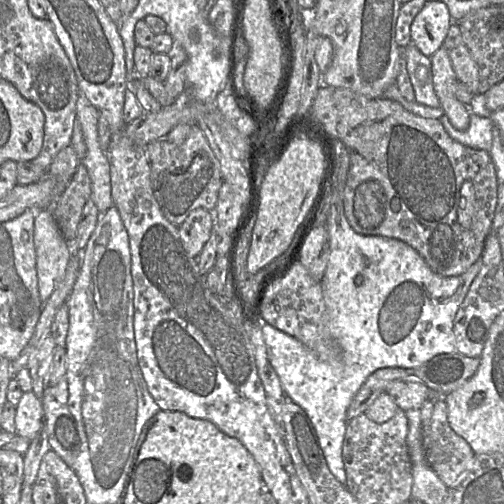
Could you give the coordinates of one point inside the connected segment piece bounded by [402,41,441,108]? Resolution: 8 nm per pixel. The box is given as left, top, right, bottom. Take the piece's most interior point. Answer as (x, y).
(419, 68)

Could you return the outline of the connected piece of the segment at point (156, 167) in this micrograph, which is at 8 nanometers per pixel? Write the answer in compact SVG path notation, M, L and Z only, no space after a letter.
M197 124L190 125L190 134L182 144L163 138L145 147L153 195L163 216L175 226L180 226L195 209L213 211L223 183L219 162L207 139Z

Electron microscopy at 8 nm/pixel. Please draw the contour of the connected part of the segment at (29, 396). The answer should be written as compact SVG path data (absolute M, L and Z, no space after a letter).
M33 391L24 392L16 406L15 425L18 435L33 440L43 426L43 407Z

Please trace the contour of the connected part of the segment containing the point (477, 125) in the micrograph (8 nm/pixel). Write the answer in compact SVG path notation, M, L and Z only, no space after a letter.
M470 112L469 127L465 131L455 129L445 114L439 120L455 141L473 149L490 151L493 141L493 122L490 118Z

